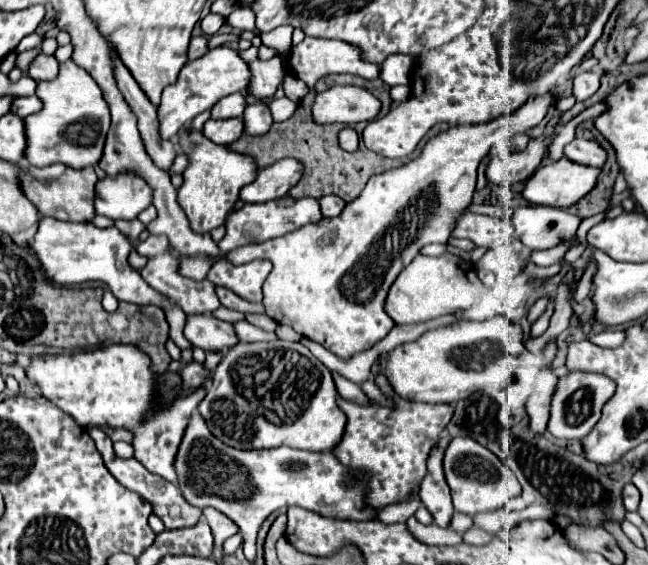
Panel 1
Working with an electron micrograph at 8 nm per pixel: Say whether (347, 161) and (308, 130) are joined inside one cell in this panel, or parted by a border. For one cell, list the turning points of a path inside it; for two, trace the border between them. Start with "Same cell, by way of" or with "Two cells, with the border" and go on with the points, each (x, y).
Same cell, by way of (330, 162)

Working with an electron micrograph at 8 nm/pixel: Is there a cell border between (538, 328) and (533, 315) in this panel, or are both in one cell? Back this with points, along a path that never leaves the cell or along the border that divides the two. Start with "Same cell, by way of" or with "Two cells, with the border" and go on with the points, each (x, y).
Two cells, with the border (532, 323), (537, 321), (546, 311), (551, 299), (551, 295)

